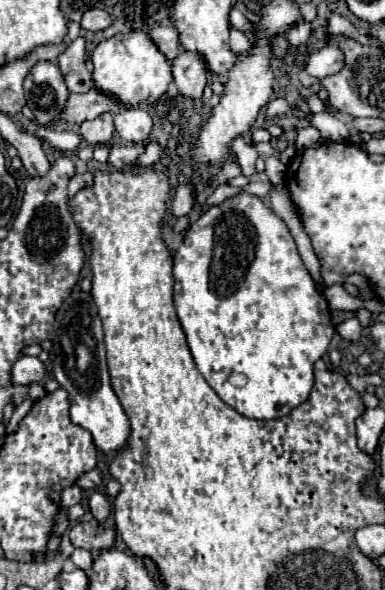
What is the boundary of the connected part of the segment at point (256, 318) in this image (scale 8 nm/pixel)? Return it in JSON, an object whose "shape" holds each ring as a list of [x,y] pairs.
{"shape":[[[239,193],[227,201],[223,201],[221,205],[211,207],[205,215],[201,215],[185,233],[185,241],[183,245],[177,249],[175,253],[175,267],[173,267],[173,279],[175,279],[175,307],[177,307],[177,315],[181,321],[181,327],[187,335],[187,343],[189,349],[193,353],[195,365],[201,371],[201,375],[205,377],[205,381],[213,387],[213,391],[235,411],[239,411],[245,417],[251,419],[279,419],[285,417],[287,413],[291,413],[295,407],[299,407],[311,393],[313,387],[313,365],[317,359],[321,359],[327,353],[327,347],[331,343],[331,337],[335,335],[335,325],[331,323],[331,311],[327,305],[327,299],[323,299],[321,291],[317,289],[315,281],[311,279],[309,271],[305,269],[295,241],[287,229],[287,225],[271,211],[271,207],[255,197],[255,195],[247,195],[247,193]]]}

